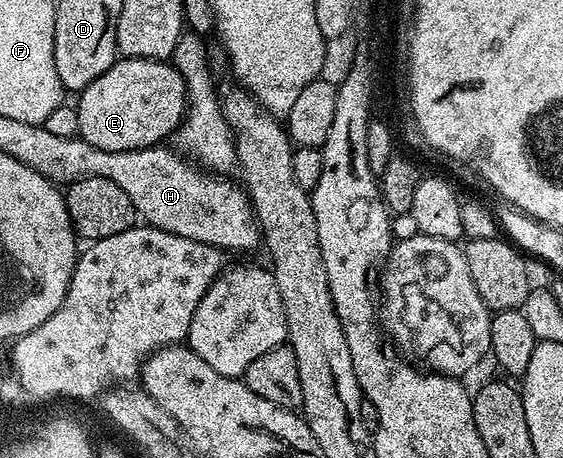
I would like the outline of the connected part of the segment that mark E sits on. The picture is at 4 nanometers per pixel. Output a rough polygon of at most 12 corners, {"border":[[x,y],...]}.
{"border":[[119,58],[77,96],[78,135],[157,147],[185,115],[160,59]]}

